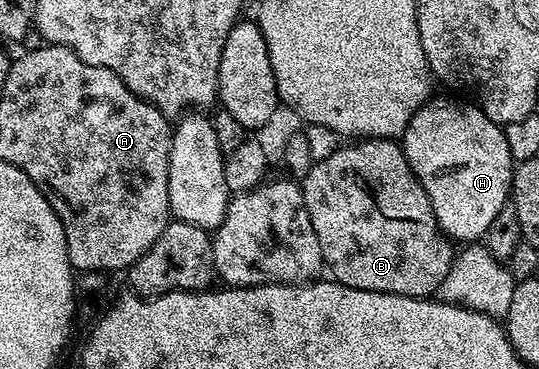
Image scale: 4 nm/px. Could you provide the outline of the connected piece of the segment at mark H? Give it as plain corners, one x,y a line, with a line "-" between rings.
436,95
425,101
422,108
410,119
402,144
414,175
422,183
430,199
440,232
456,243
476,243
483,238
490,223
494,223
494,215
498,215
498,211
509,204
514,162
510,147
506,147
503,128
494,124
478,106
452,97

